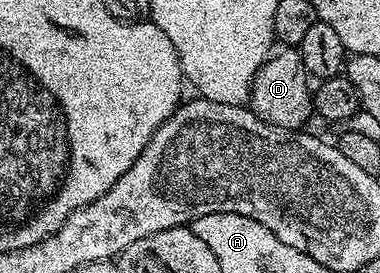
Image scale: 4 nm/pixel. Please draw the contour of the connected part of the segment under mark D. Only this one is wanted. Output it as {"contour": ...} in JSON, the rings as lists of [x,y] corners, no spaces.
{"contour":[[[282,49],[279,51],[269,56],[256,73],[249,89],[248,107],[256,117],[266,122],[268,126],[298,131],[307,126],[305,124],[314,113],[310,75],[305,70],[299,50]]]}

